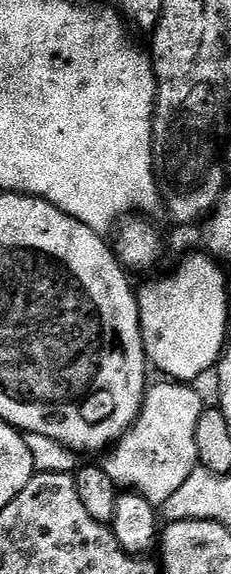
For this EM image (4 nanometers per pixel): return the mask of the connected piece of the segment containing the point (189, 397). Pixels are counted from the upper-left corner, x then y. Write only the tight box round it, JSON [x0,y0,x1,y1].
[103,379,207,507]

